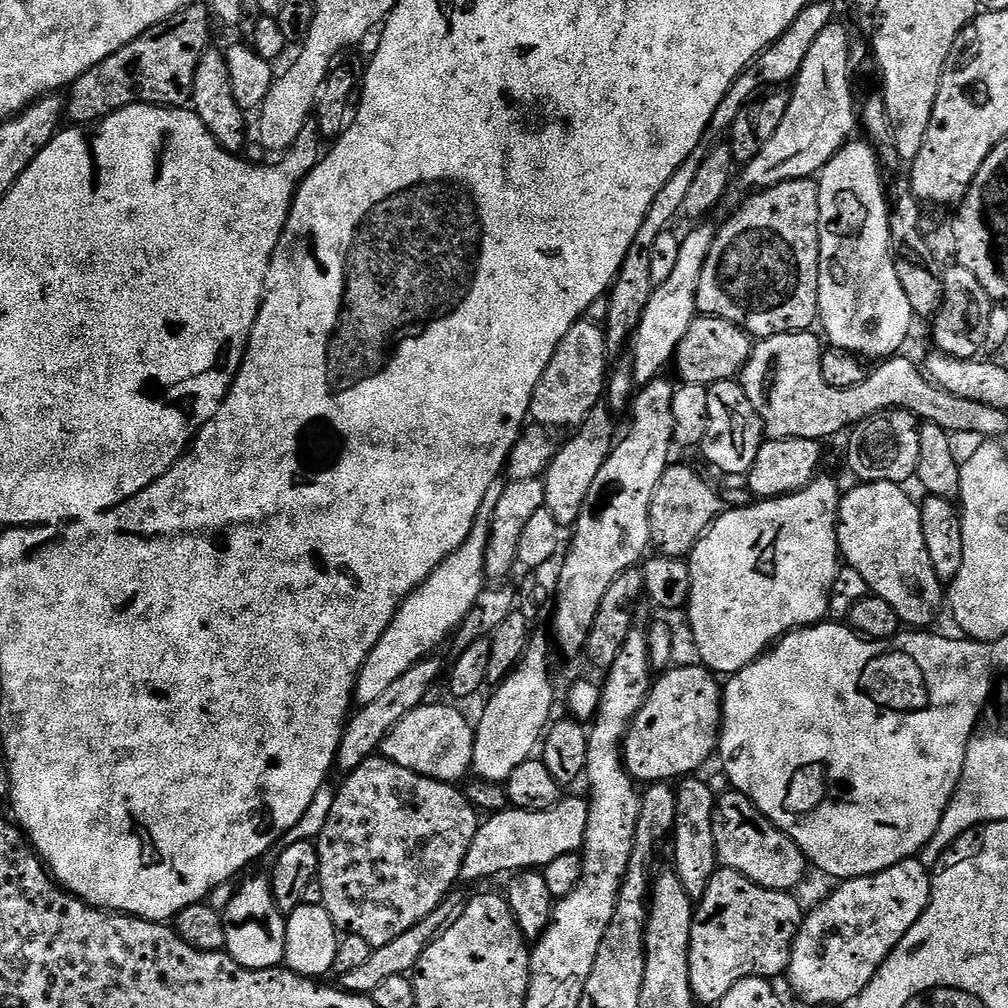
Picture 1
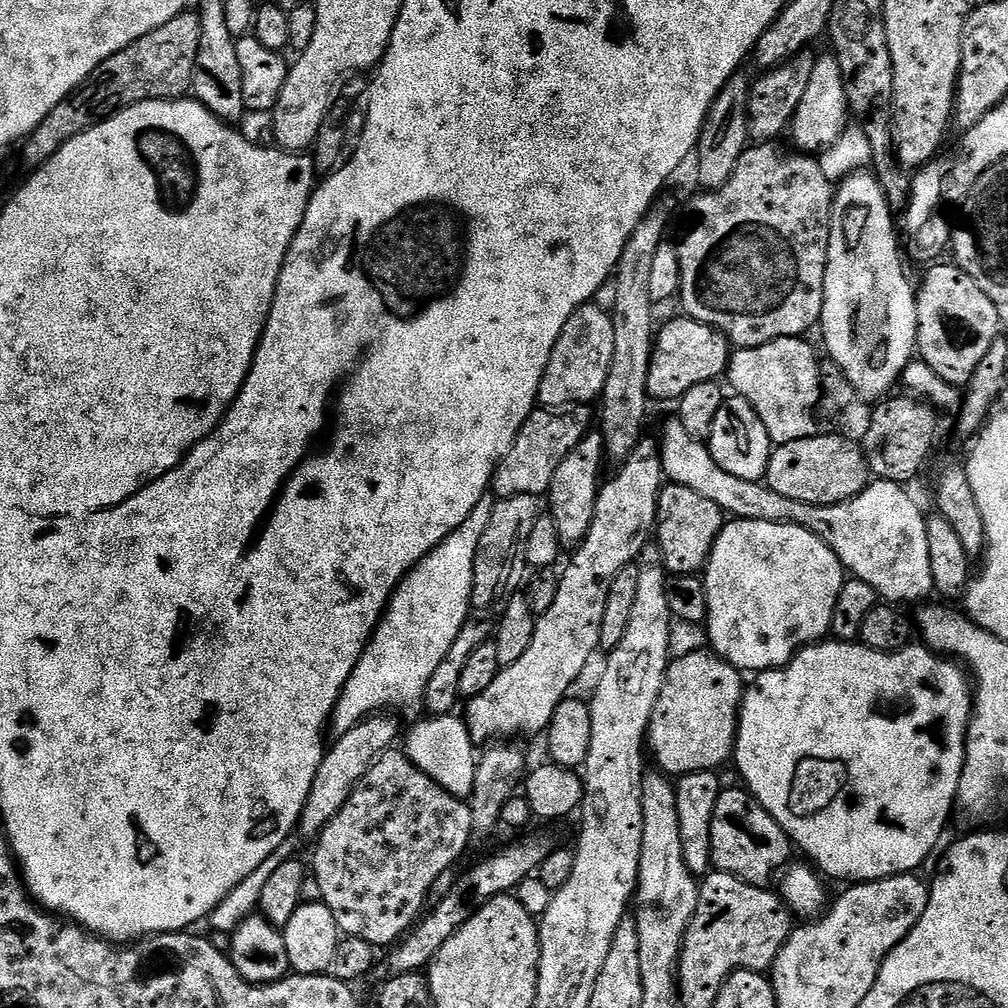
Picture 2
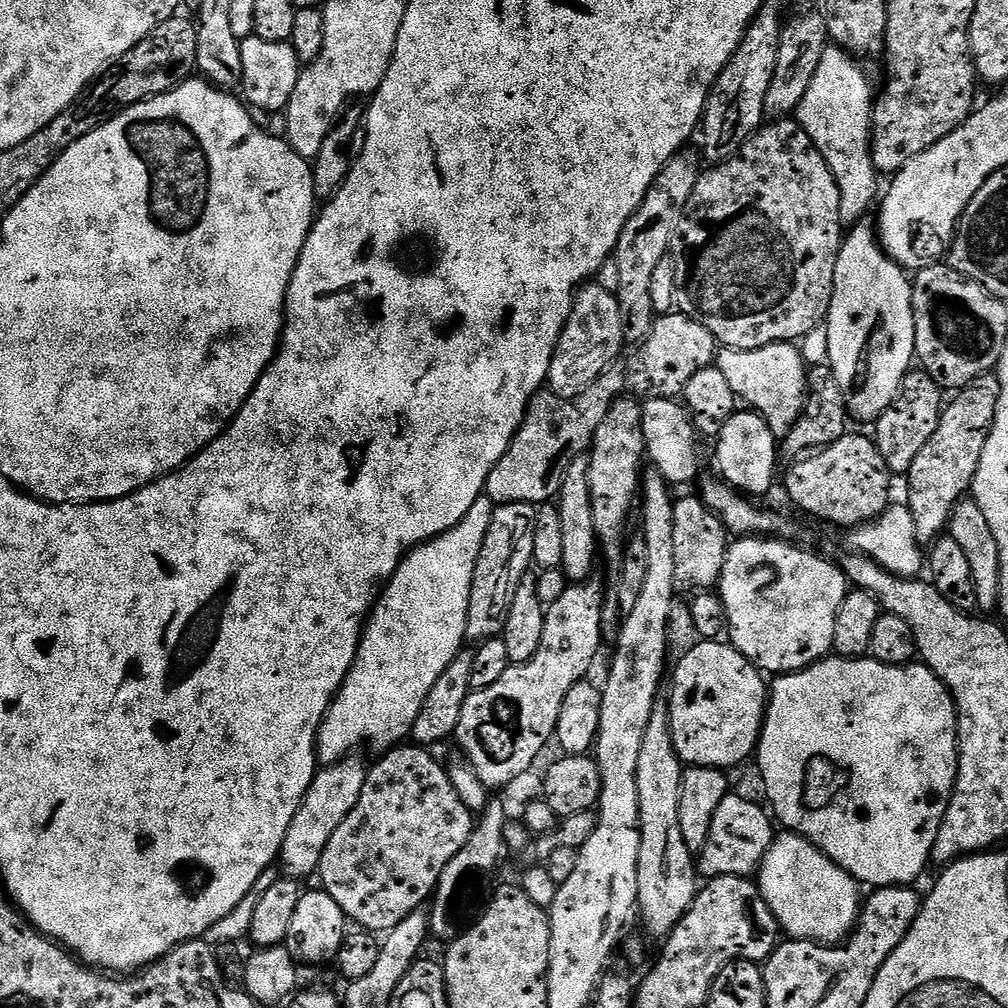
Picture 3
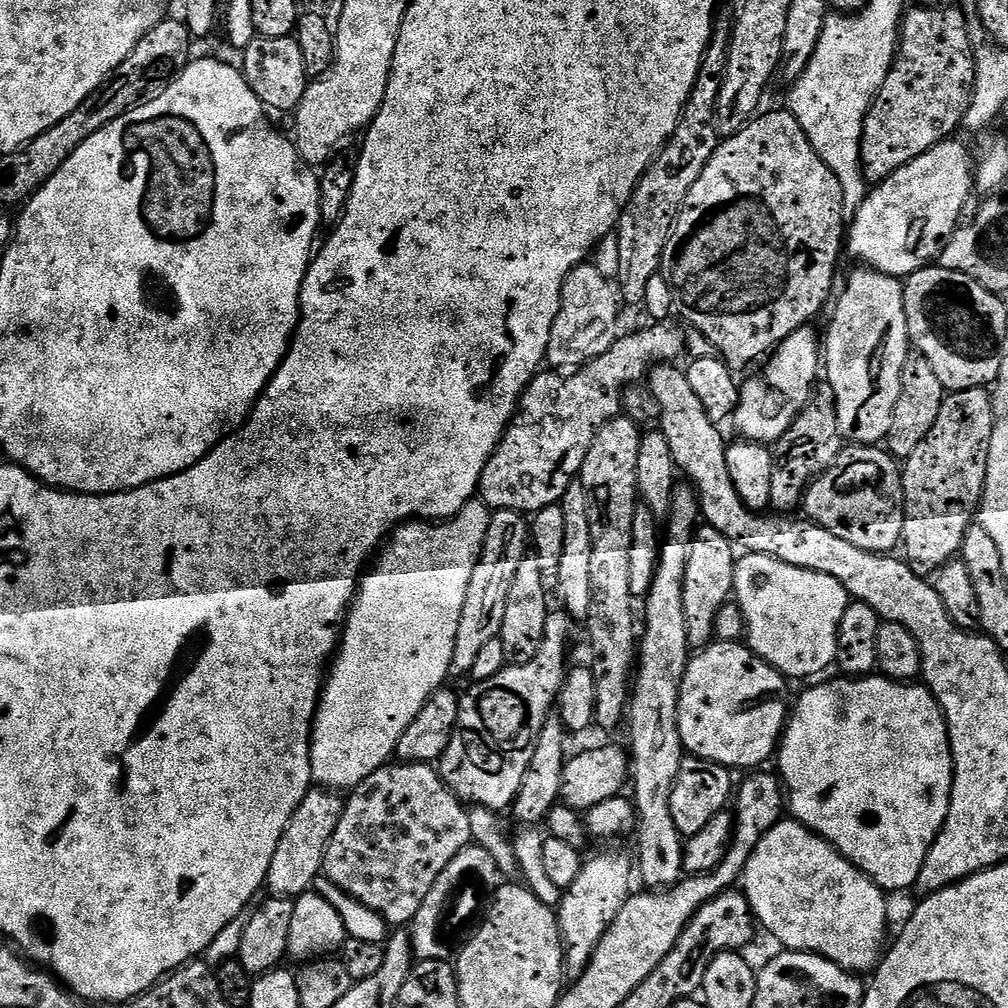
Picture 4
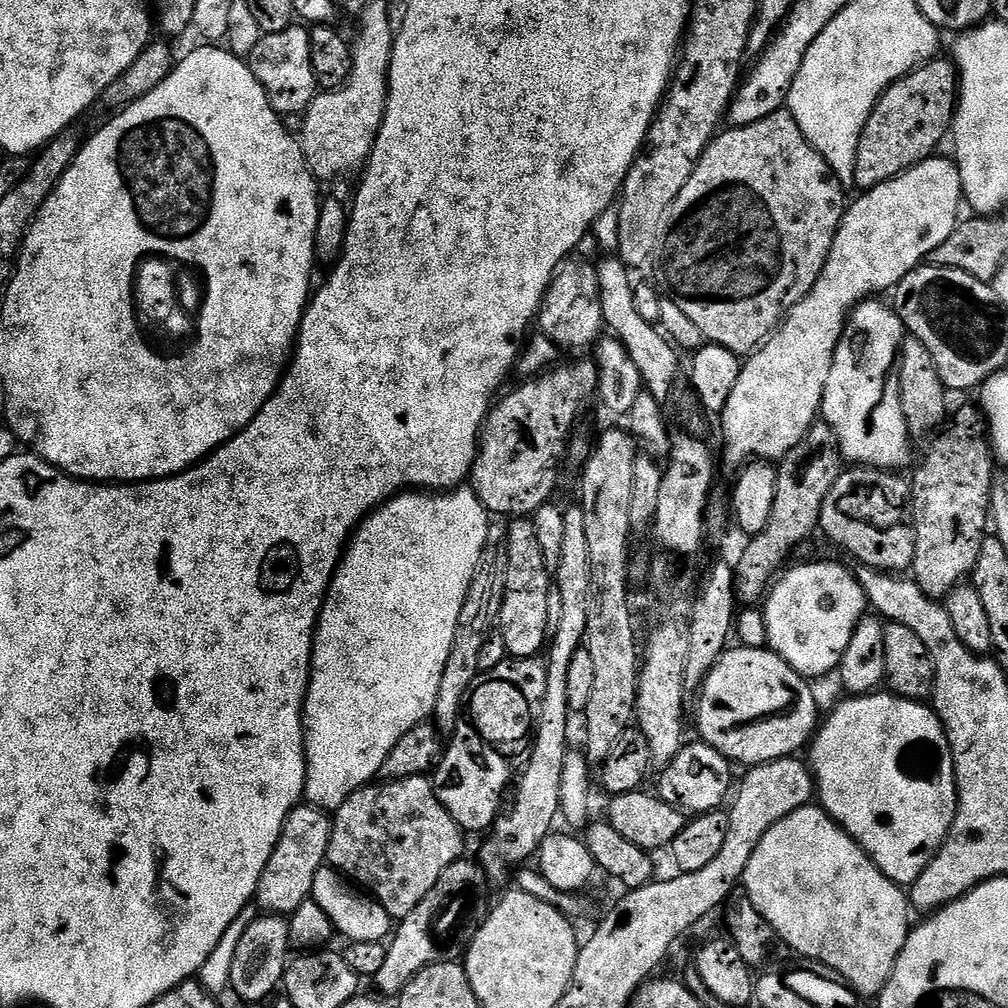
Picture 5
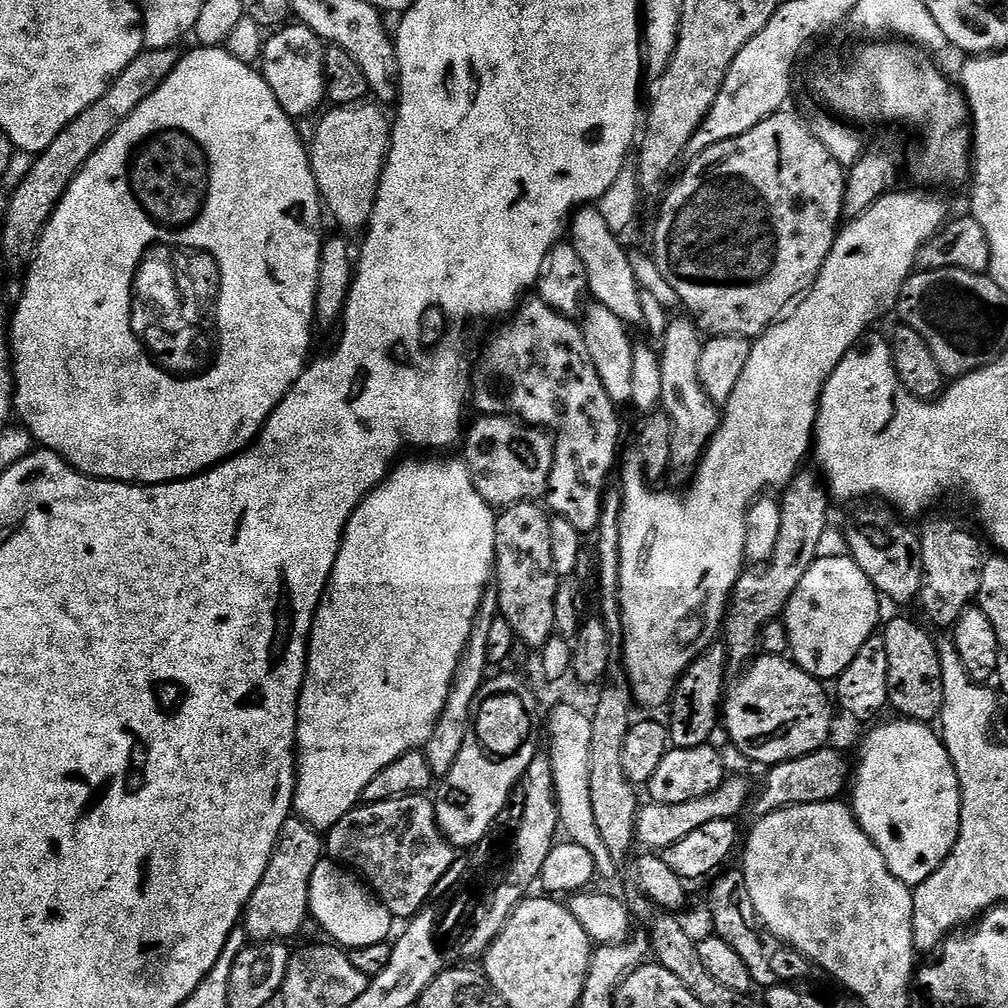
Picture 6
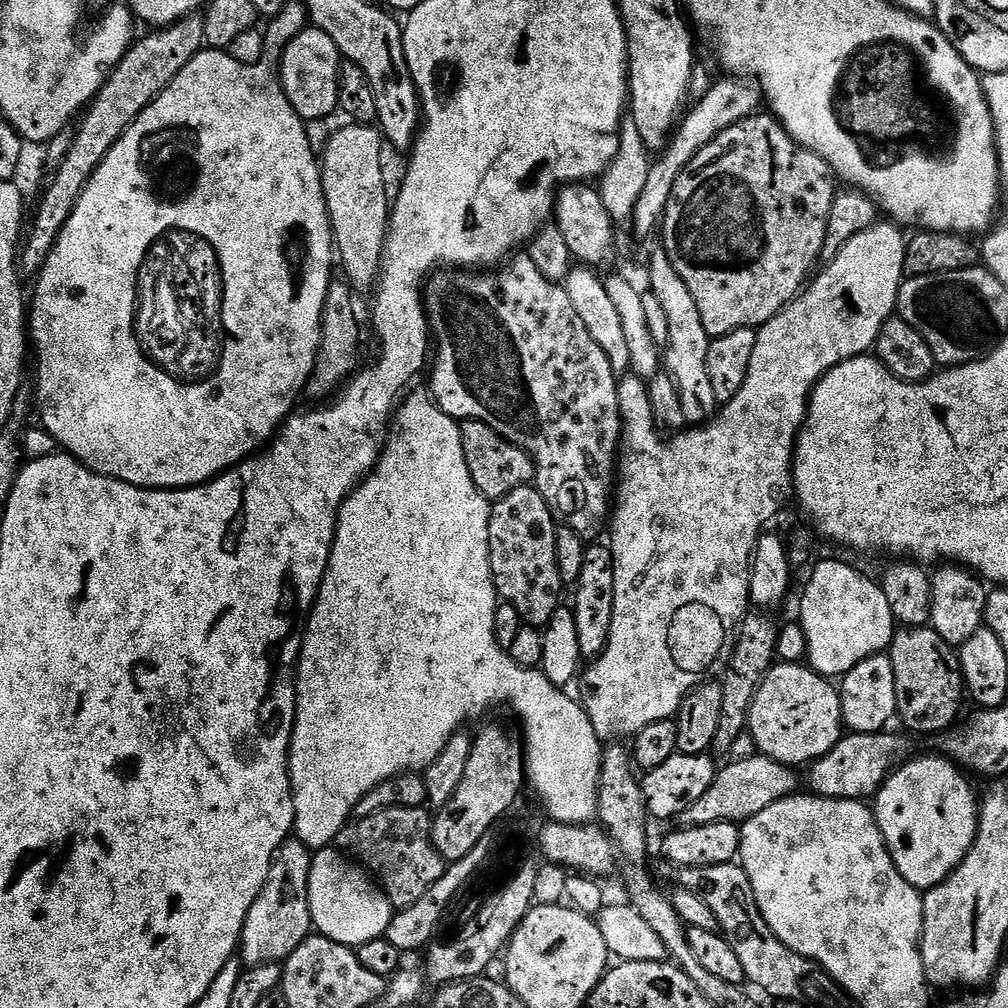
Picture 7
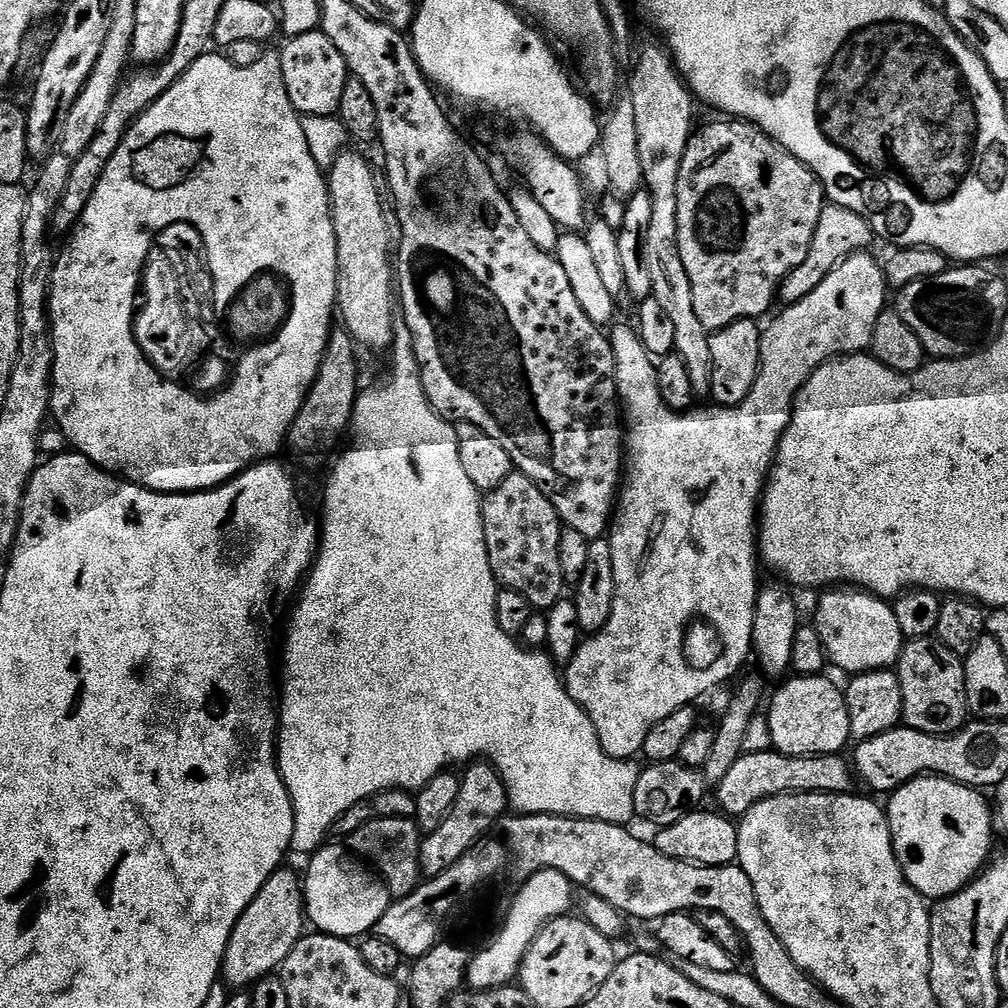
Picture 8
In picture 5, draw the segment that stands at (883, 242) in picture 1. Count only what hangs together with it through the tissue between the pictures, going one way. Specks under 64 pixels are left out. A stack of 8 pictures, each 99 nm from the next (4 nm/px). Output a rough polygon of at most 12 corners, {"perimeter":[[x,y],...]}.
{"perimeter":[[869,298],[849,316],[822,416],[849,465],[904,470],[906,329]]}

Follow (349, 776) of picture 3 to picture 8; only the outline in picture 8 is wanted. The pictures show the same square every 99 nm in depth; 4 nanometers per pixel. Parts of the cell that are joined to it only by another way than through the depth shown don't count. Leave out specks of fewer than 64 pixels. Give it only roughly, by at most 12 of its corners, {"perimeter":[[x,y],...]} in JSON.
{"perimeter":[[288,866],[258,890],[224,955],[223,983],[248,990],[305,935]]}

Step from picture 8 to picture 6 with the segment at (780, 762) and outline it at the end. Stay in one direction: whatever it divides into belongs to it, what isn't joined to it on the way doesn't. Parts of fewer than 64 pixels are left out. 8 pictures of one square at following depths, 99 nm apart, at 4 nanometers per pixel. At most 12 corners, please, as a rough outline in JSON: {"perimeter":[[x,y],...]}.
{"perimeter":[[729,775],[691,802],[645,803],[636,836],[674,846],[715,820],[736,820],[754,784]]}

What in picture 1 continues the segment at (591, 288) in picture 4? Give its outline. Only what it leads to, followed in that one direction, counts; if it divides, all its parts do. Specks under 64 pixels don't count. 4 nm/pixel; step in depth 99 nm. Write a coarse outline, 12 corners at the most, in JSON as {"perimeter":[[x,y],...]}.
{"perimeter":[[601,325],[558,342],[530,402],[549,430],[579,428],[605,399]]}

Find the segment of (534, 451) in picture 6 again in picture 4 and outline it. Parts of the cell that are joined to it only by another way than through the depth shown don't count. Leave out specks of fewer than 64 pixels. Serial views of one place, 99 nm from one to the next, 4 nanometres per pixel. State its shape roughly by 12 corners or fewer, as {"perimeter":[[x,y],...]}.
{"perimeter":[[652,322],[528,383],[482,470],[489,509],[563,501],[624,389],[685,355]]}

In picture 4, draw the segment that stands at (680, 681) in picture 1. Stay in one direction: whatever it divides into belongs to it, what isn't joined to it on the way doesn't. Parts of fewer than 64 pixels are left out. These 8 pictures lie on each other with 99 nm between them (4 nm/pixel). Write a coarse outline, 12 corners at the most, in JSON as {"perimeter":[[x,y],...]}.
{"perimeter":[[747,643],[693,655],[687,755],[756,770],[777,755],[789,681]]}

